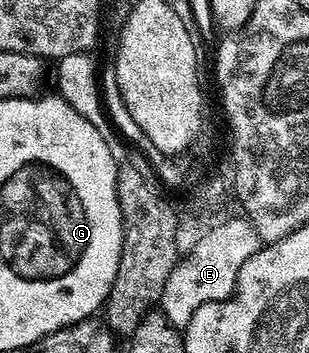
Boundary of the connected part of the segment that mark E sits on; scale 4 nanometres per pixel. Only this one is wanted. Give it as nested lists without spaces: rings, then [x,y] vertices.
[[[242,216],[226,218],[221,227],[199,241],[198,245],[181,257],[166,280],[159,307],[164,316],[178,329],[188,327],[190,318],[207,302],[222,301],[236,291],[237,276],[242,266],[262,247],[257,231]]]

